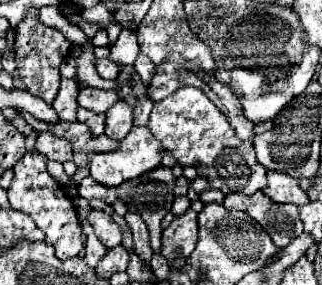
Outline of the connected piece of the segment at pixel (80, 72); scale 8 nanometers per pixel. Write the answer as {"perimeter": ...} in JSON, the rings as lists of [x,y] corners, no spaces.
{"perimeter":[[[88,41],[84,47],[84,53],[82,57],[76,61],[76,81],[78,83],[86,83],[86,85],[92,85],[92,87],[100,87],[100,89],[106,89],[106,91],[116,91],[118,85],[122,83],[120,79],[118,81],[106,81],[102,79],[96,69],[94,69],[94,53],[92,53],[92,43]]]}

